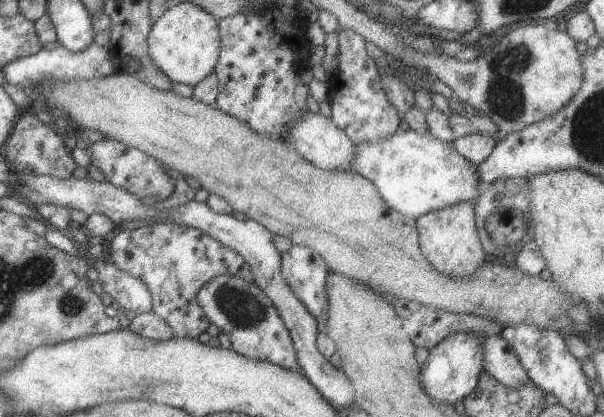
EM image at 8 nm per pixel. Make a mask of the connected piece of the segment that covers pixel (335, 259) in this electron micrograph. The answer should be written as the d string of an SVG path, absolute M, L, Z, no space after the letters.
M112 73L112 75L106 75L102 79L90 79L90 81L68 81L68 83L56 83L56 87L50 87L48 89L48 101L42 101L42 107L48 109L48 103L54 103L62 115L66 119L72 119L76 125L80 125L82 129L96 129L100 133L104 133L108 139L114 139L114 141L120 141L128 147L134 147L138 151L144 151L148 155L152 155L154 159L158 159L160 165L164 165L166 171L170 171L172 175L178 175L178 177L184 177L188 181L192 181L196 187L202 187L206 189L210 195L218 195L222 199L226 199L230 203L230 207L240 213L246 213L250 217L250 221L258 221L260 225L264 225L272 235L282 235L286 239L292 241L292 245L298 245L298 247L310 247L312 251L316 251L328 265L328 269L336 275L344 275L352 281L360 281L364 283L366 287L374 289L378 295L384 295L384 297L394 297L394 299L406 299L406 301L414 301L414 303L420 303L424 307L434 307L438 311L446 311L446 313L452 313L452 315L472 315L472 317L484 317L484 319L490 319L494 323L498 323L500 327L514 327L514 325L536 325L536 327L542 327L542 329L548 329L548 331L558 331L562 337L564 335L578 335L578 329L576 329L576 323L568 317L568 307L572 305L570 297L560 291L560 287L554 285L554 281L544 281L540 275L532 277L532 275L524 275L522 269L516 269L516 267L504 267L506 261L502 265L494 265L490 261L484 261L474 273L470 275L464 275L464 277L454 277L454 275L442 275L438 273L430 263L428 259L424 257L422 249L420 249L420 243L418 243L418 229L416 229L416 217L410 217L410 215L402 215L398 211L394 211L392 207L388 207L388 203L384 203L384 199L380 197L376 185L372 181L368 181L366 177L362 177L360 173L354 173L352 169L350 171L326 171L326 169L320 169L316 165L312 165L310 161L306 161L292 145L288 145L286 141L282 139L274 139L274 137L266 137L266 135L260 135L256 131L252 131L252 127L248 127L248 123L242 123L238 121L236 117L232 115L226 115L224 111L218 111L214 105L206 105L202 101L196 101L196 99L186 99L182 95L176 95L172 91L158 91L142 81L138 81L136 77L132 75L124 75L124 73Z

